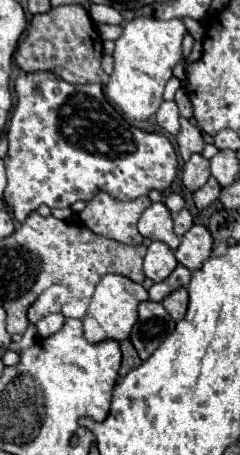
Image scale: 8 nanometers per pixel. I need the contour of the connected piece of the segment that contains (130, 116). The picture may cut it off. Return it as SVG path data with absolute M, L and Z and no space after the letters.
M135 18L125 28L115 42L115 68L104 88L107 101L134 125L151 118L163 102L163 88L171 78L173 66L181 60L181 42L185 36L185 26L181 20L153 20Z

